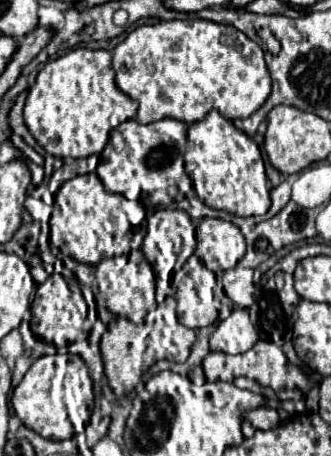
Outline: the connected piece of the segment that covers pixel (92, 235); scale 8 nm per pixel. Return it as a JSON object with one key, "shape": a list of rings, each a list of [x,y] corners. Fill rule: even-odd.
{"shape":[[[92,172],[64,182],[54,196],[50,243],[78,262],[98,264],[104,258],[129,254],[131,247],[128,244],[134,238],[138,246],[140,238],[144,236],[144,220],[146,211],[140,200],[130,201],[120,194],[106,192],[98,174]]]}

